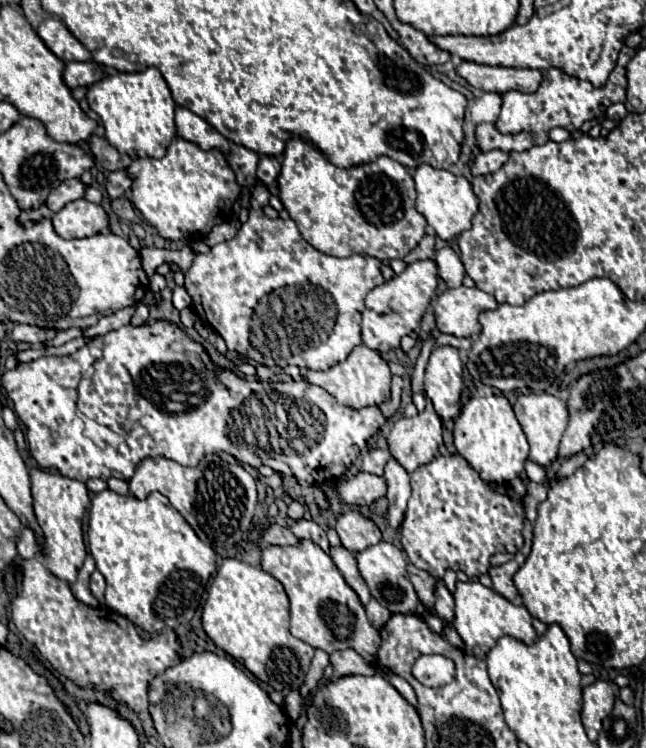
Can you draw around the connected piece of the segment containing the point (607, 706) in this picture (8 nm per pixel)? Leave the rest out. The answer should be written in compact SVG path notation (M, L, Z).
M596 680L584 688L582 724L586 730L600 732L602 720L612 712L616 702L616 686L610 680Z

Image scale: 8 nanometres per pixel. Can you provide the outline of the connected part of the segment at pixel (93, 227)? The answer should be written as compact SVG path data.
M80 198L56 212L52 224L62 238L88 238L108 230L108 214L100 204Z

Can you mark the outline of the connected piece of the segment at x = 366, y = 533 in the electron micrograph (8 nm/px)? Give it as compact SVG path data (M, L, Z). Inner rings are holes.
M348 510L338 518L336 532L342 546L350 552L362 552L364 548L370 548L382 540L378 526L354 510Z

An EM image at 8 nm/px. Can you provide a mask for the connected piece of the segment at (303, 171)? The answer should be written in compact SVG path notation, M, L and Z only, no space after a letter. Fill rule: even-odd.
M292 138L284 150L278 186L280 200L302 238L330 256L360 254L382 262L404 258L426 234L426 218L414 206L414 180L402 164L388 156L354 168L338 168L312 144Z

